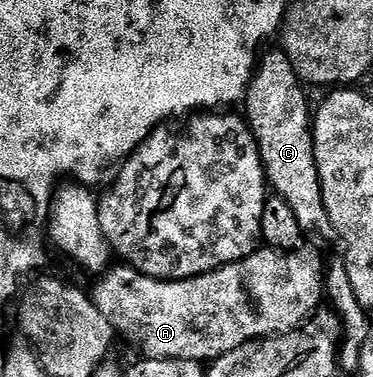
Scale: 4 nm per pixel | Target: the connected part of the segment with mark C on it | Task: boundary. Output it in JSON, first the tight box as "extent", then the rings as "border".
{"extent":[246,49,328,233],"border":[[[276,49],[266,55],[252,78],[246,96],[246,118],[260,142],[264,174],[271,190],[290,204],[298,217],[301,232],[308,233],[328,223],[328,210],[324,208],[312,140],[314,107],[308,104],[305,84],[283,50]]]}

